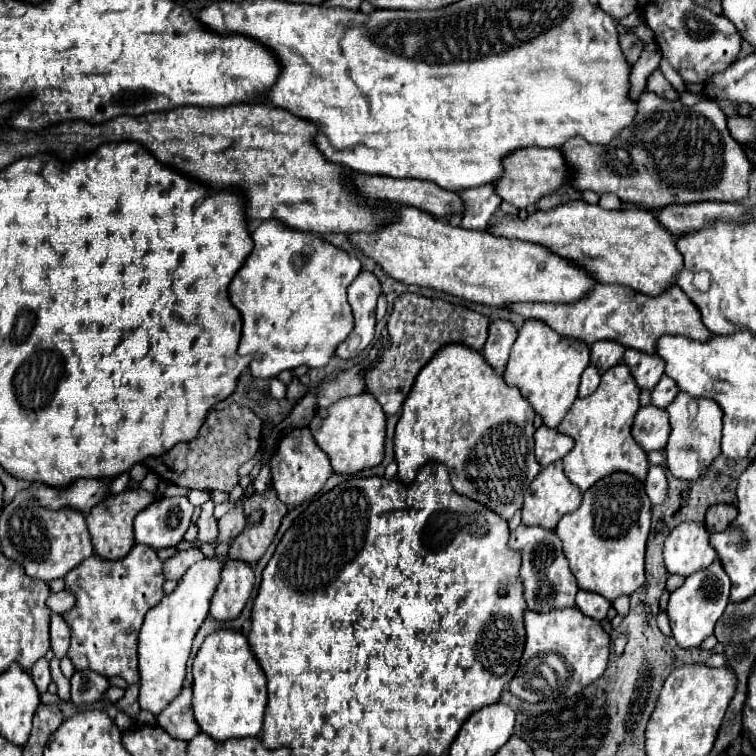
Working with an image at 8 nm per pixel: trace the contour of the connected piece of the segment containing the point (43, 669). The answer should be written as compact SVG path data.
M42 657L40 661L36 661L36 665L30 669L30 675L38 687L40 693L44 693L50 685L50 667L48 667L48 661Z

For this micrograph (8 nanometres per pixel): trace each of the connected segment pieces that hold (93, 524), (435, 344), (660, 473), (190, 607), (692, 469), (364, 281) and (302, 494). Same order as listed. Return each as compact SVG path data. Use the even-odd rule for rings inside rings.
M160 481L156 493L150 493L150 491L142 489L142 487L140 489L126 489L126 491L118 493L118 495L110 495L108 499L104 499L96 507L92 507L90 513L86 515L86 525L88 525L90 537L92 537L94 553L100 555L102 559L110 559L110 561L126 557L128 551L134 547L134 529L132 529L134 517L144 507L148 507L152 501L156 501L156 495L162 497L166 489L168 489L168 481Z
M404 293L396 299L392 315L388 319L388 333L392 337L392 347L386 355L388 371L382 375L378 369L370 371L366 379L366 393L372 393L382 405L386 415L400 413L416 375L432 359L432 355L448 343L464 343L480 351L488 339L490 319L482 313L476 313L464 305L454 305L444 299L426 299L414 293Z
M652 465L646 477L646 493L654 505L664 505L668 499L668 479L664 467Z
M202 559L198 561L178 583L178 587L170 593L164 595L162 601L150 609L150 613L146 613L144 625L140 629L140 643L138 643L138 655L140 655L140 709L150 711L154 715L160 715L166 705L182 691L184 679L186 679L186 661L190 657L190 647L192 647L192 639L198 631L198 627L202 625L202 621L208 617L208 609L210 609L210 599L214 595L214 589L220 581L220 569L222 563L216 559Z
M678 393L678 397L666 407L670 415L670 439L666 445L666 465L668 471L680 481L696 481L714 459L720 455L722 441L722 409L712 399L694 399L688 393Z
M362 271L348 287L348 301L354 311L354 329L348 339L336 349L342 359L356 357L374 339L376 325L376 299L380 297L380 283L374 273Z
M308 427L292 429L290 433L282 435L280 445L268 465L272 469L272 487L276 489L278 499L288 507L296 507L296 505L304 503L308 497L316 495L324 487L326 479L332 475L328 455L324 451L320 451L316 441L312 441Z

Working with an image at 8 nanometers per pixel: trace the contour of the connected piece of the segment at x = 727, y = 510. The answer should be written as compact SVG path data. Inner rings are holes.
M714 505L706 513L706 527L710 533L718 533L728 529L728 525L738 517L738 509L734 505Z

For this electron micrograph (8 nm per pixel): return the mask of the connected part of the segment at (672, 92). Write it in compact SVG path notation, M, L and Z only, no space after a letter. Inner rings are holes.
M656 69L656 71L650 75L646 89L652 91L652 93L656 93L656 95L660 95L660 97L664 97L664 99L670 99L670 101L678 101L678 99L680 99L678 91L668 83L668 79L664 77L664 73L662 73L660 69Z

